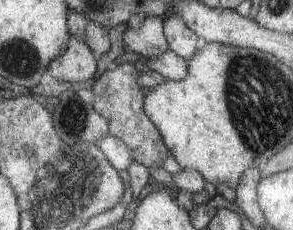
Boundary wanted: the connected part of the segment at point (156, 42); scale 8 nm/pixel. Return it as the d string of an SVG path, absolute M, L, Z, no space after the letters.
M145 16L143 22L139 29L134 30L128 28L122 35L123 44L125 49L131 49L133 52L139 54L139 56L144 56L146 60L153 59L162 55L168 49L167 44L165 44L164 32L161 32L161 17Z

